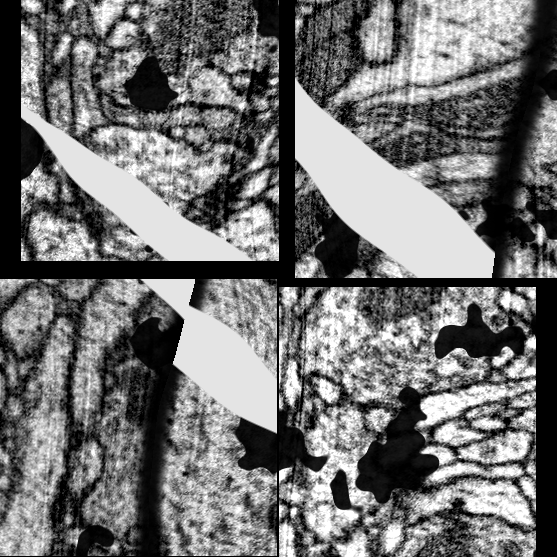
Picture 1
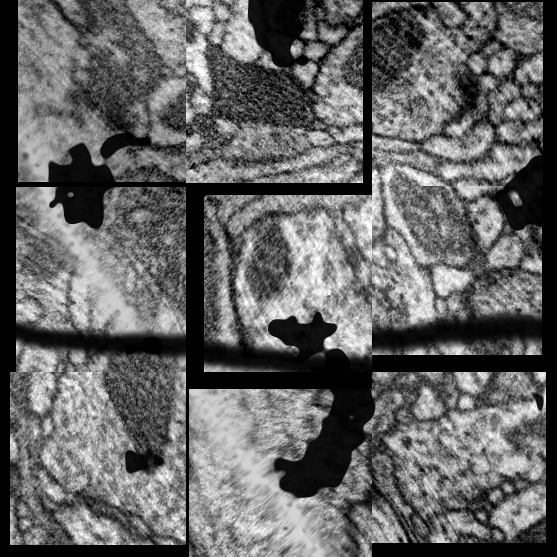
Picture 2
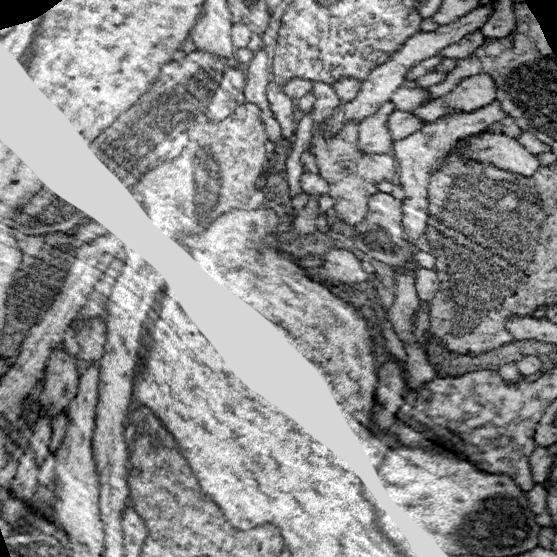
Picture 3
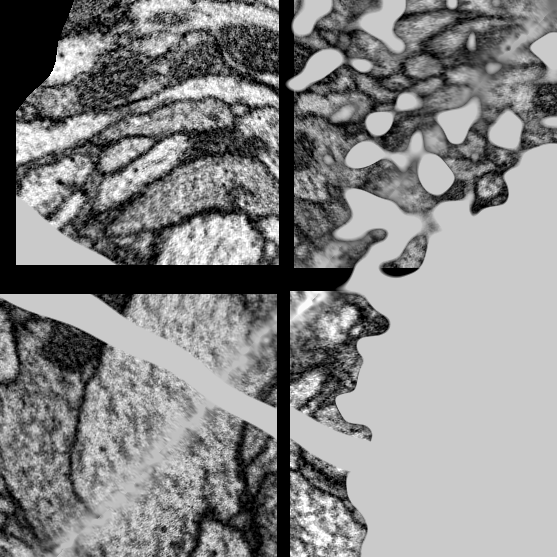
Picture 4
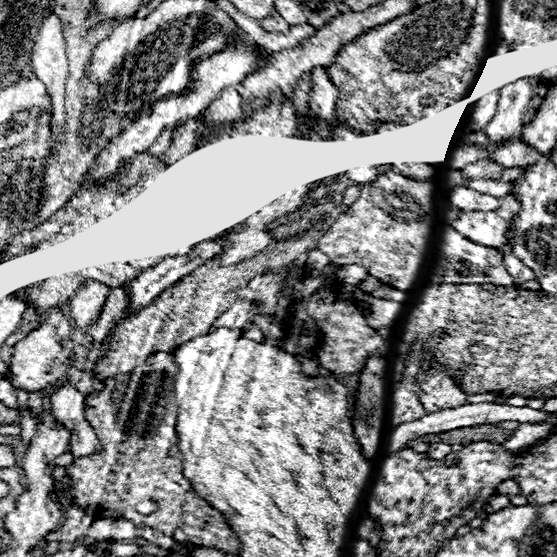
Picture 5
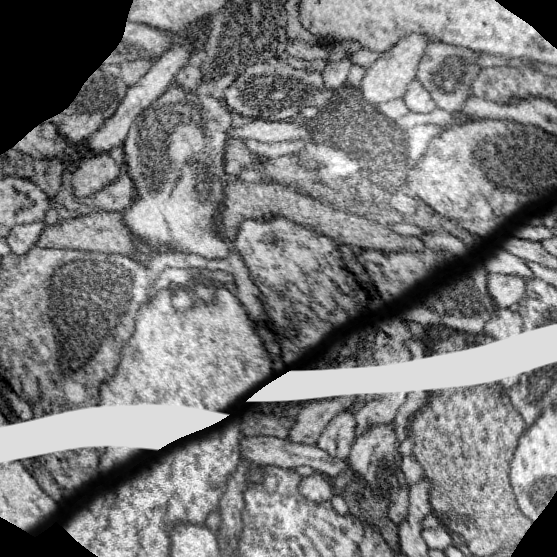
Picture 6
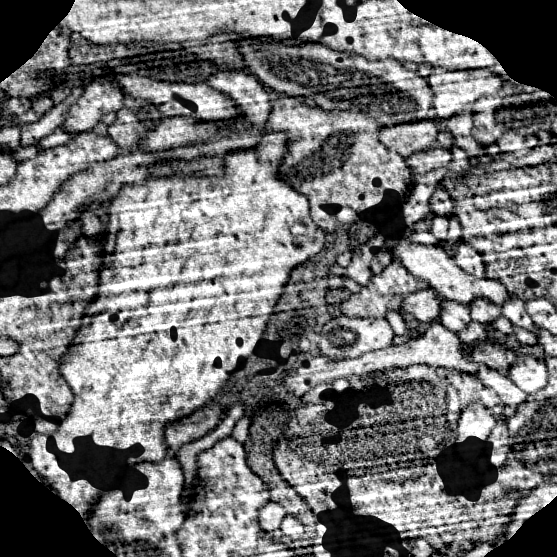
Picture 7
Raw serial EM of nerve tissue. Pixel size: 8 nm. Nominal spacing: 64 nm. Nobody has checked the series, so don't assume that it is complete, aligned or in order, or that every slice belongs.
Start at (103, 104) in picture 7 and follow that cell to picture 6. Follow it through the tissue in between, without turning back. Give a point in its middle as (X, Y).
(11, 201)

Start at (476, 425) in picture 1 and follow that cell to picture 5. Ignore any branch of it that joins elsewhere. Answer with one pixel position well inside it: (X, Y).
(488, 188)

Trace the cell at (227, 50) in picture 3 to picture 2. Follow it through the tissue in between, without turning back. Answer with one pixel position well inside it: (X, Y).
(244, 39)

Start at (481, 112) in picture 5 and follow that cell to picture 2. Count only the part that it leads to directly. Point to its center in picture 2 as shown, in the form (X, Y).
(477, 66)

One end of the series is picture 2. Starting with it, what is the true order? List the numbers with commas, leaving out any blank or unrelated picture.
2, 6, 5, 4, 1, 3, 7

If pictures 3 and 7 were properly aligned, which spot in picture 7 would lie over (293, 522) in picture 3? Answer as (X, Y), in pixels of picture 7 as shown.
(76, 420)

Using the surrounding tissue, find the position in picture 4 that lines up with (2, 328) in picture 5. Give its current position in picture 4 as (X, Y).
(26, 153)

